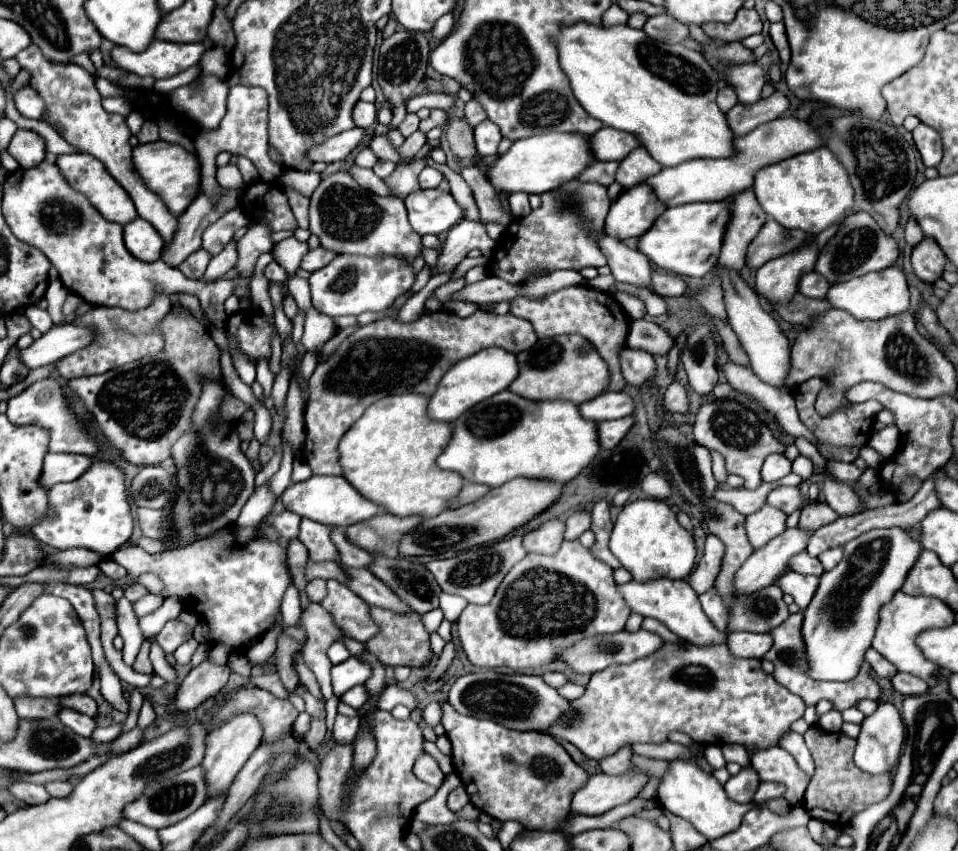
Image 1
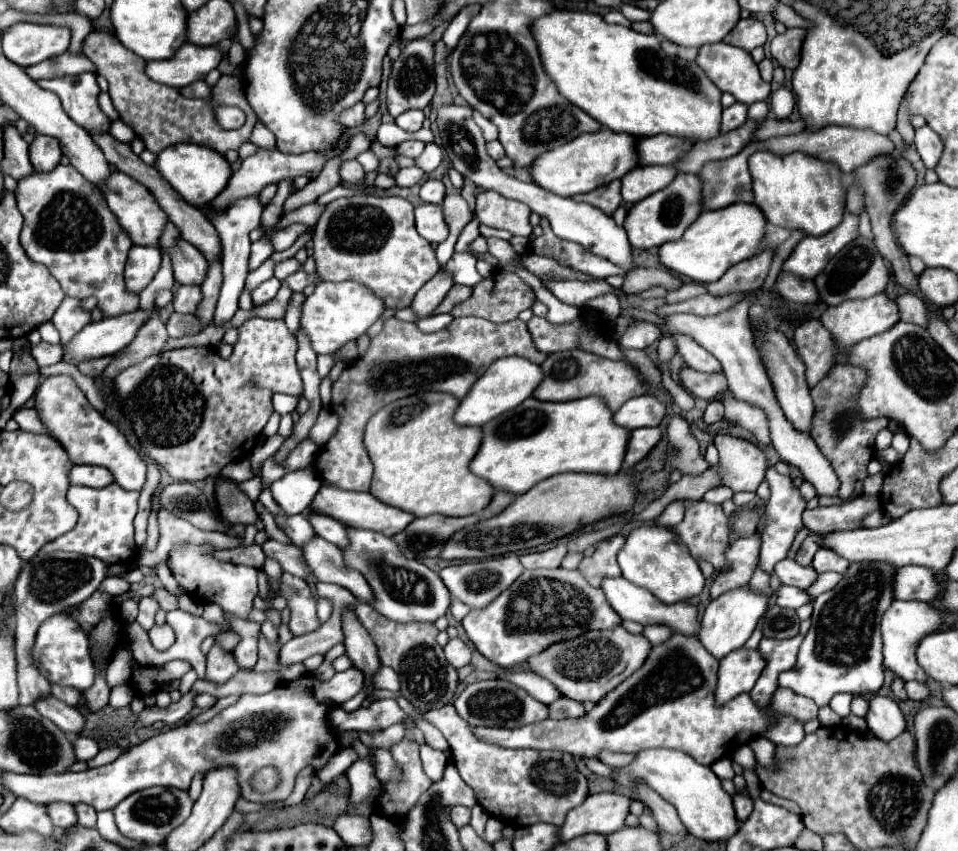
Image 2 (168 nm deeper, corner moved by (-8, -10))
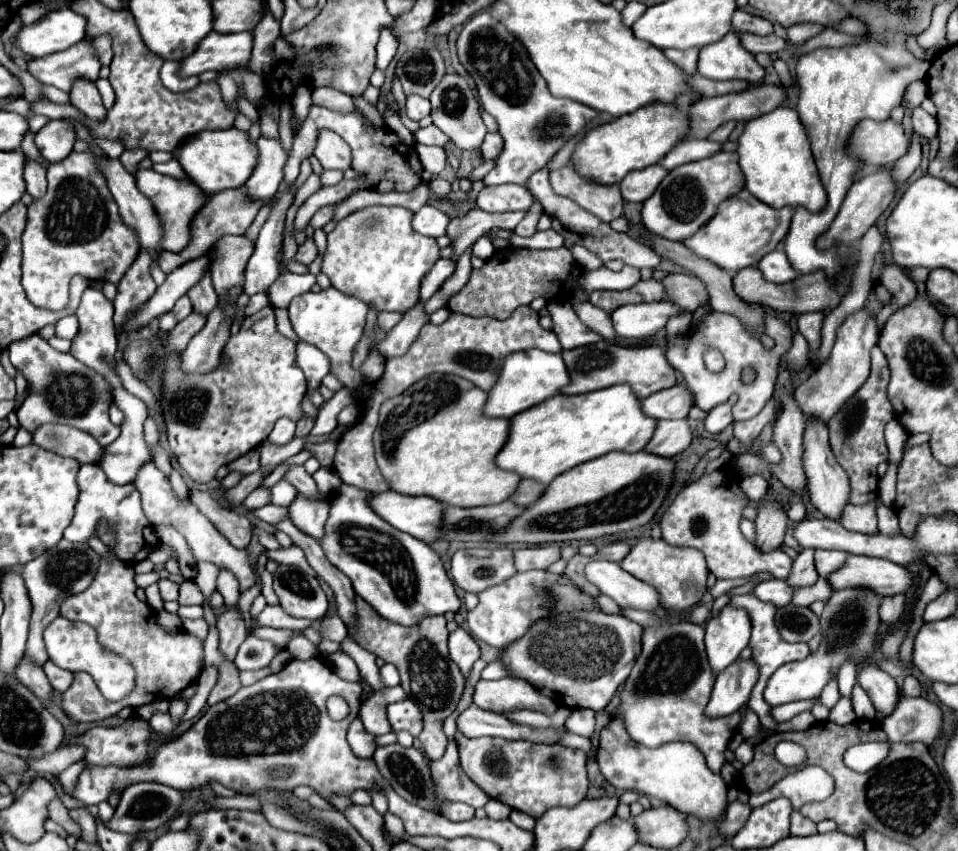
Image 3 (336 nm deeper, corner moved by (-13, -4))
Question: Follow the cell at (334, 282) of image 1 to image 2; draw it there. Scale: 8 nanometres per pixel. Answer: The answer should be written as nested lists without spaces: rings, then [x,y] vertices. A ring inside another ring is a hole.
[[[319,282],[315,292],[307,296],[303,304],[301,328],[311,338],[311,346],[317,354],[333,354],[345,342],[357,340],[361,334],[365,334],[375,324],[375,320],[381,318],[383,312],[383,300],[359,282]]]

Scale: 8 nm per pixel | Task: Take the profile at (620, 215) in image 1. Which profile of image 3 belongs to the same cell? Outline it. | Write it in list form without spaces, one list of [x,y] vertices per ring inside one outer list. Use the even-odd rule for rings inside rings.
[[[718,152],[710,158],[682,164],[680,168],[668,172],[668,176],[660,182],[660,188],[656,188],[656,192],[644,202],[642,224],[658,236],[682,242],[716,214],[722,200],[728,200],[742,188],[744,174],[738,166],[736,152]]]

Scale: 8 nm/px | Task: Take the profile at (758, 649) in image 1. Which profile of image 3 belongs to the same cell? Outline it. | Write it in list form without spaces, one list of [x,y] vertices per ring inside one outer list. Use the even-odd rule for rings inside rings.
[[[736,660],[718,674],[710,702],[706,706],[708,718],[722,718],[738,712],[748,704],[748,696],[758,680],[758,666],[752,660]]]

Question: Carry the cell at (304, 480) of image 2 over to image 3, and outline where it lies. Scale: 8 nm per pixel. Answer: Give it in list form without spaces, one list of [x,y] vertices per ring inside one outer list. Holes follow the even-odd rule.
[[[280,480],[276,486],[270,488],[270,502],[278,506],[290,506],[296,496],[296,488],[292,488],[286,480]]]

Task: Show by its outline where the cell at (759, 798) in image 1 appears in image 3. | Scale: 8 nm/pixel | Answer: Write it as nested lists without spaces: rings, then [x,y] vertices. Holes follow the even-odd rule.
[[[804,766],[802,770],[784,776],[770,790],[762,794],[750,794],[750,806],[758,808],[770,800],[784,796],[792,802],[792,810],[800,810],[808,802],[826,800],[832,792],[834,792],[834,780],[828,772],[824,772],[824,768]]]

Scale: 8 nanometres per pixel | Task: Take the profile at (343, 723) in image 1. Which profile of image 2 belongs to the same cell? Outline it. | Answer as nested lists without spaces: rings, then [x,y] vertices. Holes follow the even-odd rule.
[[[368,758],[358,759],[347,768],[347,780],[351,784],[351,802],[363,802],[379,794],[379,780],[373,775],[374,768]]]

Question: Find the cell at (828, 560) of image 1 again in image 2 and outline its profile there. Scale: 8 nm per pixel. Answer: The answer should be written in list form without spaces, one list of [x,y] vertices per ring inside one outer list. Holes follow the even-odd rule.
[[[835,572],[819,574],[819,578],[815,580],[815,584],[811,584],[811,586],[807,588],[807,592],[809,592],[809,596],[811,596],[811,598],[817,598],[819,594],[823,594],[823,592],[831,590],[831,588],[841,580],[841,578],[843,578],[843,574],[835,574]]]

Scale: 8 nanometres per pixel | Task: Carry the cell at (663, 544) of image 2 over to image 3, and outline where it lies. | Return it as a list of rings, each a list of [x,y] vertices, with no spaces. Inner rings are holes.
[[[642,538],[628,552],[628,556],[620,562],[620,566],[630,572],[634,578],[654,586],[660,594],[660,606],[668,612],[682,612],[696,606],[706,594],[706,578],[708,568],[704,556],[694,548],[678,548],[670,546],[664,540]]]

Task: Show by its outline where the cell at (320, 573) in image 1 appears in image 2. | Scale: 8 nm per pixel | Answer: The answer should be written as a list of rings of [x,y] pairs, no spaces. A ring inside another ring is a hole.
[[[267,540],[261,548],[263,548],[265,556],[271,556],[271,558],[279,560],[279,564],[281,564],[281,568],[285,572],[295,574],[295,576],[305,578],[305,580],[317,580],[315,572],[311,570],[311,566],[307,566],[303,550],[299,546],[295,546],[295,544],[281,544],[277,540]]]

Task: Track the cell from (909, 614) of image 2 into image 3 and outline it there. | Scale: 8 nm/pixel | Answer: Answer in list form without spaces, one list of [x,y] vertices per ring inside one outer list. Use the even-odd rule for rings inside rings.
[[[896,594],[896,596],[886,596],[882,598],[880,604],[880,620],[886,626],[896,626],[904,608],[907,608],[907,596],[905,594]]]

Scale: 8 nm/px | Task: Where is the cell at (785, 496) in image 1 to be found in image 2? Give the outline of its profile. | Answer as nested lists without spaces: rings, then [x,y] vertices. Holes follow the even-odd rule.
[[[859,496],[835,506],[817,506],[803,512],[803,526],[807,526],[811,532],[855,530],[859,528],[863,516],[877,510],[879,506],[881,504],[877,496]]]

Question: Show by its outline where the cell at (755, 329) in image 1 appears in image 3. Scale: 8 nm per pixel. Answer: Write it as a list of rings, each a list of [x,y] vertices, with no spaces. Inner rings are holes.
[[[808,420],[806,422],[806,434],[804,434],[804,468],[808,476],[808,490],[810,490],[810,502],[830,520],[840,522],[840,512],[844,510],[844,504],[848,504],[848,492],[850,492],[850,480],[846,472],[836,462],[830,444],[828,444],[828,428],[822,422]]]

